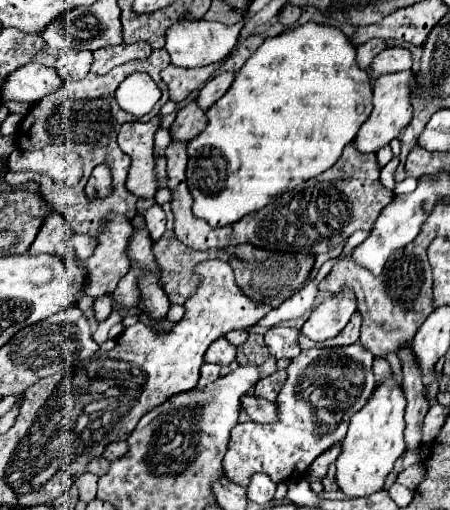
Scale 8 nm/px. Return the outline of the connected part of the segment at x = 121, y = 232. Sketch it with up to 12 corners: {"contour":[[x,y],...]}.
{"contour":[[109,216],[87,270],[85,294],[113,294],[129,272],[133,224]]}

